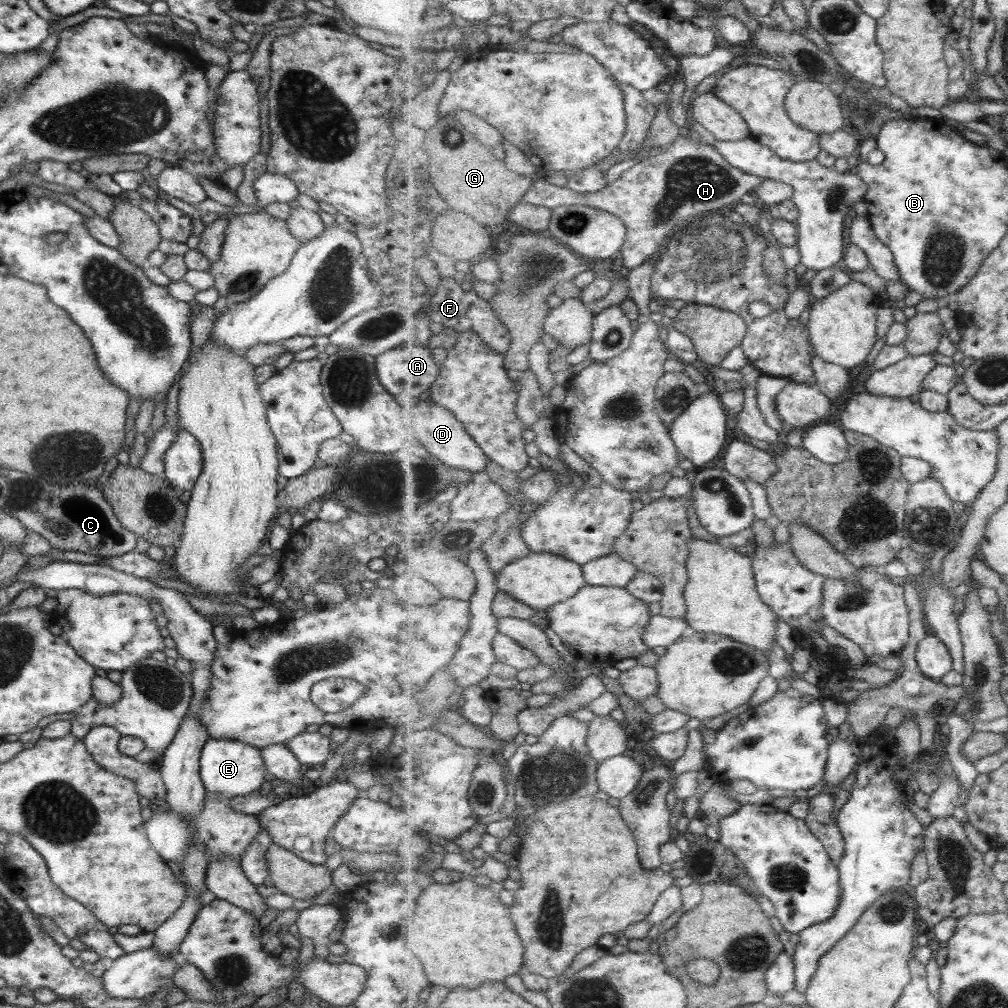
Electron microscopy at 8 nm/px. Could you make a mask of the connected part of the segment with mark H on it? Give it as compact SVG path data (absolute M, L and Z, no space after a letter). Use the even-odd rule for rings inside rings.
M680 136L662 153L647 157L623 171L603 190L580 193L541 179L531 185L524 202L551 209L585 205L615 213L628 229L621 256L624 266L632 269L657 255L671 236L687 230L701 216L724 211L727 206L739 203L745 194L754 195L763 181L764 178L732 165L714 144L691 143L687 136Z

